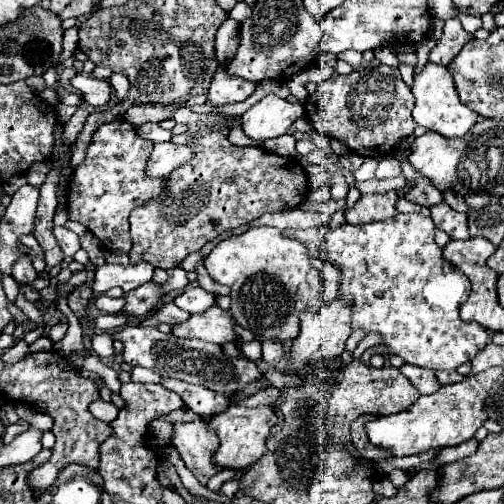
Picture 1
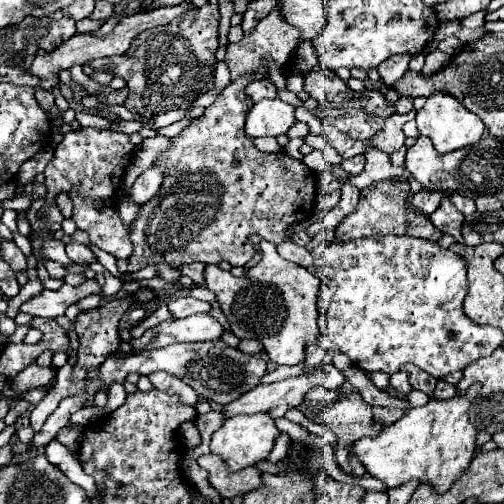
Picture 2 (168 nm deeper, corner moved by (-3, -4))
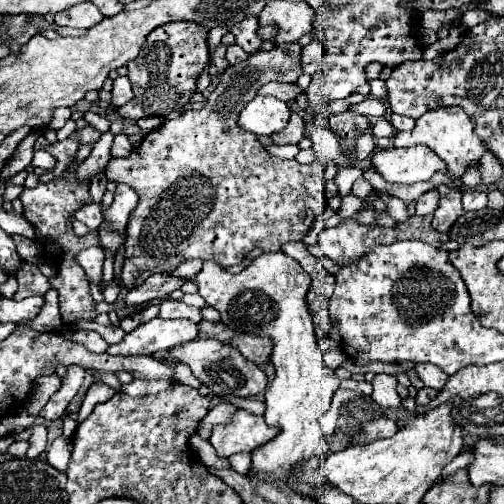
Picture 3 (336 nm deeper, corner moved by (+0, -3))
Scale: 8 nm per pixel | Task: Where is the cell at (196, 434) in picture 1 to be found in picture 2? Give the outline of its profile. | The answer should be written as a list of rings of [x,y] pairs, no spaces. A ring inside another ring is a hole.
[[[205,454],[197,460],[201,468],[209,472],[209,484],[223,496],[223,498],[233,498],[239,492],[251,492],[261,486],[261,470],[257,466],[247,466],[239,472],[231,472],[225,462],[221,460],[219,454]]]

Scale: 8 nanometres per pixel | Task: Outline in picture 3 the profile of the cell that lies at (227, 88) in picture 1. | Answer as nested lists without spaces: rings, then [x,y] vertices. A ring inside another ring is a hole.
[[[268,83],[258,93],[260,95],[272,95],[272,97],[288,103],[288,101],[294,101],[302,93],[302,89],[296,83]]]

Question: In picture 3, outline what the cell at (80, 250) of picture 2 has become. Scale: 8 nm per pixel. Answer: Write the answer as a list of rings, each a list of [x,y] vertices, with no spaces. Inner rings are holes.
[[[88,247],[78,253],[76,261],[86,271],[86,277],[92,285],[102,289],[102,265],[104,265],[104,249],[102,247]]]

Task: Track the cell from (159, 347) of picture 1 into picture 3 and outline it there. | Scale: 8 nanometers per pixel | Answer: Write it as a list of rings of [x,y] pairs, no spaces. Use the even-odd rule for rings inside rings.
[[[194,339],[190,343],[184,343],[184,345],[178,345],[170,351],[164,351],[160,353],[160,357],[174,357],[176,361],[180,363],[186,363],[192,373],[200,379],[200,383],[204,383],[212,395],[236,395],[236,397],[256,397],[258,393],[262,393],[268,385],[268,379],[266,379],[266,373],[250,363],[246,357],[242,357],[242,353],[238,353],[236,347],[232,345],[226,345],[226,343],[220,343],[216,339]]]

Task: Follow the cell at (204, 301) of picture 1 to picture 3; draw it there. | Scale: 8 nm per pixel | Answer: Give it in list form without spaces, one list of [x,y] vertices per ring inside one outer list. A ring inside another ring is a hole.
[[[164,301],[164,303],[160,303],[158,317],[162,317],[162,319],[190,319],[190,321],[198,323],[202,319],[202,313],[198,307],[190,307],[182,301]]]

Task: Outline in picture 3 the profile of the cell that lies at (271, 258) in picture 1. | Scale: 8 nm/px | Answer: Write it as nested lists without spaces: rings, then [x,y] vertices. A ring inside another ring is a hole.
[[[262,253],[238,275],[228,273],[214,261],[204,261],[204,267],[194,281],[198,293],[208,305],[220,311],[222,321],[228,327],[272,337],[274,341],[272,365],[276,377],[266,389],[264,417],[268,425],[280,427],[280,435],[252,451],[252,469],[272,473],[304,497],[316,497],[312,487],[296,483],[292,469],[310,457],[328,455],[328,441],[320,431],[320,417],[328,411],[330,399],[340,387],[340,379],[326,365],[312,333],[312,317],[306,307],[306,293],[312,283],[310,275],[298,261],[284,253]]]

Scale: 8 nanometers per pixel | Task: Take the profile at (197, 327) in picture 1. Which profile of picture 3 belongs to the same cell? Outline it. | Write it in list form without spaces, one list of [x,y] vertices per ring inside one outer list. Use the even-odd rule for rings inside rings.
[[[152,319],[138,325],[134,331],[126,333],[124,339],[116,345],[110,345],[106,353],[110,355],[154,355],[176,347],[178,343],[188,343],[198,337],[198,325],[190,321],[164,321]]]

